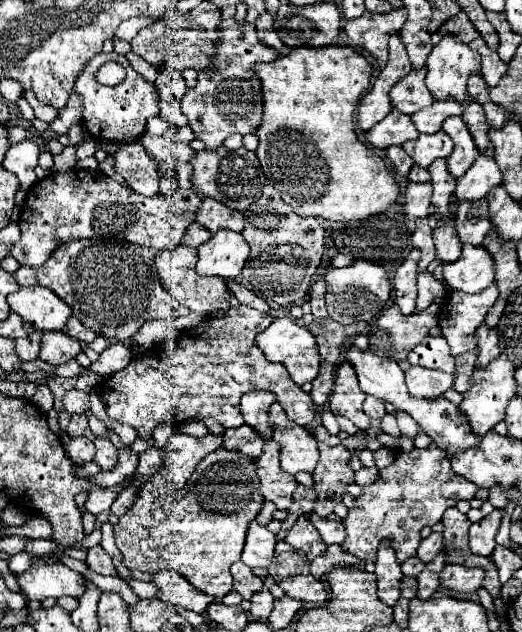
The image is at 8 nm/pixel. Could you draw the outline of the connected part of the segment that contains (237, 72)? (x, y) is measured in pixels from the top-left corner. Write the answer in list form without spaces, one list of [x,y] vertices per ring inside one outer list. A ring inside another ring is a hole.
[[[245,23],[243,27],[223,27],[219,29],[219,37],[221,41],[217,45],[217,61],[213,63],[213,69],[209,73],[199,73],[197,87],[189,89],[181,101],[181,111],[187,117],[187,125],[191,127],[195,137],[205,143],[205,149],[217,149],[227,135],[233,133],[247,135],[257,129],[263,115],[263,101],[261,101],[261,81],[253,73],[253,65],[259,61],[273,61],[279,55],[275,49],[259,43],[253,23]]]

